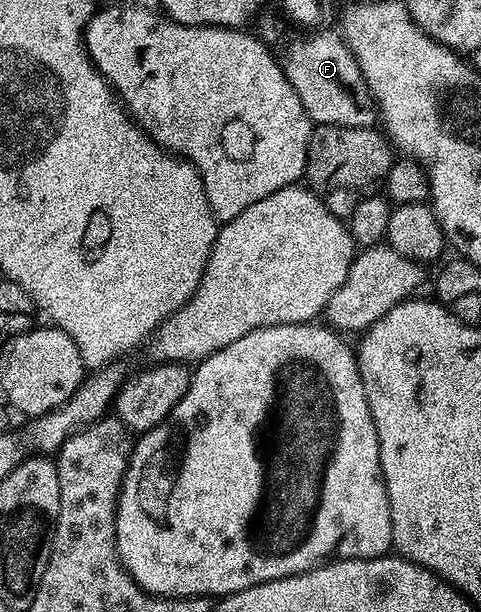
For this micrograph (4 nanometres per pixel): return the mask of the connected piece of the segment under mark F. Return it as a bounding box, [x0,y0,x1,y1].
[280,27,379,129]

